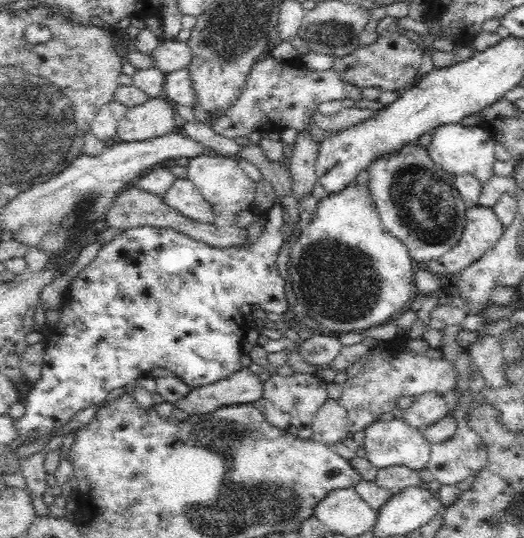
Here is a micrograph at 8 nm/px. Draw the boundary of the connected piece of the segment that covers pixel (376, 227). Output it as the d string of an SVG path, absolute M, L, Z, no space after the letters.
M353 181L343 190L328 194L328 196L318 201L312 220L306 225L301 224L299 236L292 244L287 265L292 291L296 297L298 309L302 311L304 316L309 316L313 318L313 320L317 320L324 331L331 335L340 335L342 333L359 330L365 331L366 329L371 328L371 326L379 326L383 324L383 322L391 320L391 316L397 313L400 308L403 308L403 306L405 306L405 304L407 304L407 302L409 302L409 300L411 300L417 293L414 272L411 269L411 266L413 266L413 259L410 257L407 247L389 231L385 230L385 227L379 218L379 213L377 213L377 207L375 207L375 203L373 203L373 197L369 194L369 187L361 186L357 181Z

